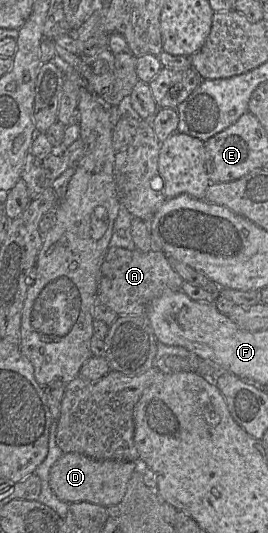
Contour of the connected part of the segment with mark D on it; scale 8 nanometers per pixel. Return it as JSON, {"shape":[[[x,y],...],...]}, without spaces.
{"shape":[[[66,453],[52,466],[49,485],[56,497],[68,504],[89,502],[117,506],[123,499],[132,473],[139,468],[138,461],[94,460],[79,453]]]}

